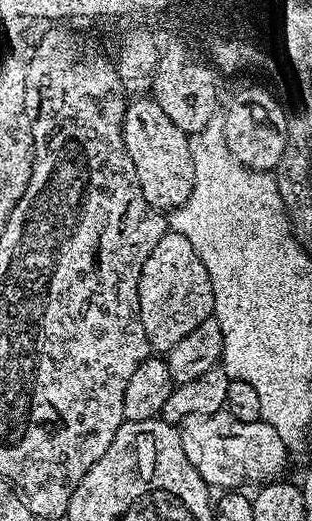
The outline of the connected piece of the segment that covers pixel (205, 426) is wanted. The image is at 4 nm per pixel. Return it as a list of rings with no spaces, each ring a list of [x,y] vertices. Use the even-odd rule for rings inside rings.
[[[228,411],[217,413],[214,417],[191,415],[181,421],[179,428],[183,451],[187,451],[187,459],[191,459],[191,467],[195,467],[195,471],[203,475],[208,485],[216,488],[218,485],[218,490],[221,491],[237,491],[242,487],[249,487],[245,485],[264,487],[284,474],[281,472],[284,471],[285,464],[291,456],[289,446],[283,443],[283,439],[279,439],[279,431],[275,431],[275,427],[262,420],[255,423],[239,423],[239,419],[232,417]]]

